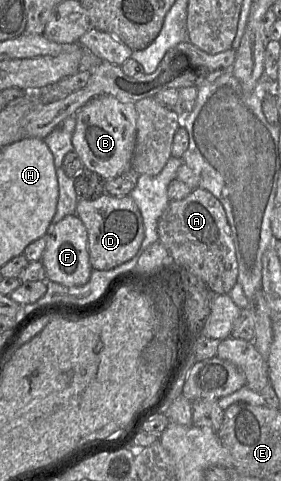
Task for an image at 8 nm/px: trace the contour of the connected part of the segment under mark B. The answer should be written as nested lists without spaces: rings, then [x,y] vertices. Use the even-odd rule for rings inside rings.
[[[101,96],[91,100],[74,117],[76,124],[72,145],[86,169],[108,180],[132,168],[137,135],[134,103],[123,102],[113,96]]]

